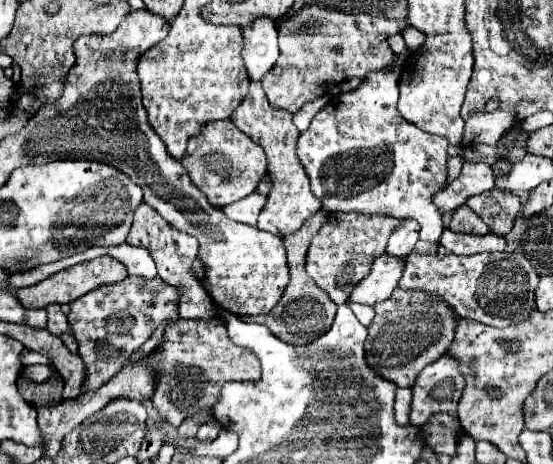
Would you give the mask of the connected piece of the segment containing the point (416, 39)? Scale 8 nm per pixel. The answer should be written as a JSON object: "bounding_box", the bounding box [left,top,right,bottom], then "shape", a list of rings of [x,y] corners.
{"bounding_box":[402,25,426,53],"shape":[[[406,25],[406,29],[402,31],[402,35],[404,35],[404,41],[406,41],[406,49],[412,51],[412,53],[414,53],[420,45],[424,45],[424,41],[426,41],[426,33],[418,31],[418,29],[412,27],[412,25]]]}

